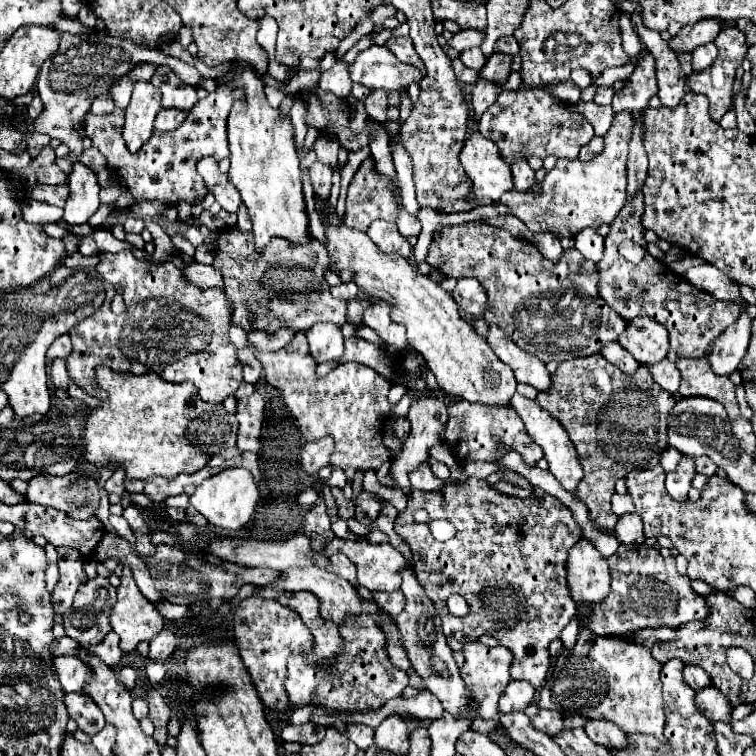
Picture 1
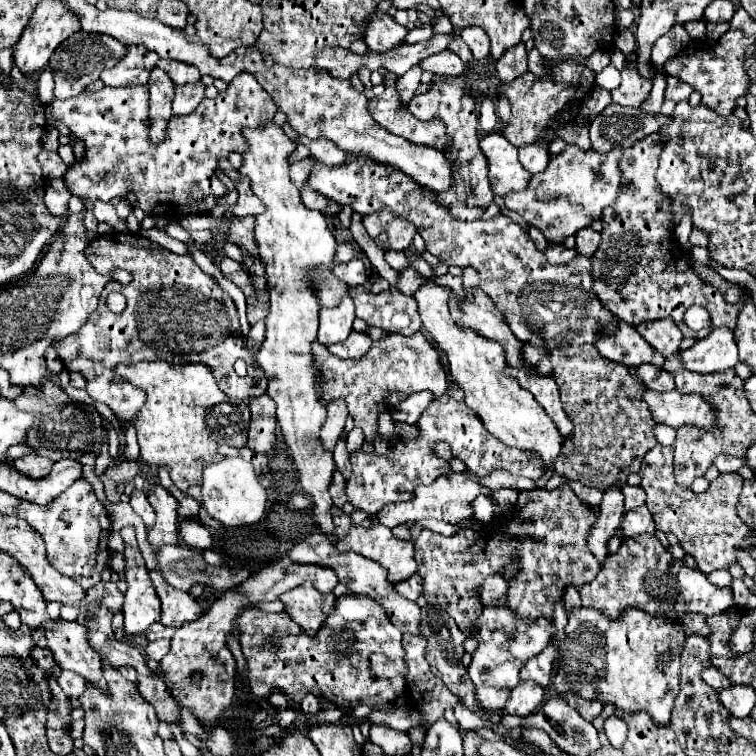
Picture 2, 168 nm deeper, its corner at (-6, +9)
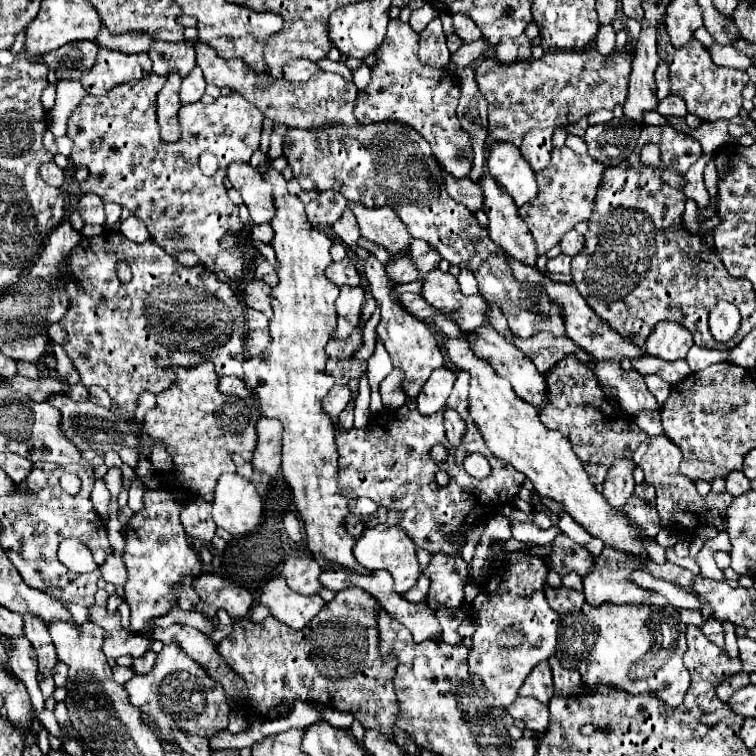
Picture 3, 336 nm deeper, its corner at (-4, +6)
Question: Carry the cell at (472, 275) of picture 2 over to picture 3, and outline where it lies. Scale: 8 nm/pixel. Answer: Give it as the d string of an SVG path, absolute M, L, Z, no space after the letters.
M461 269L461 273L459 273L459 285L461 285L461 291L465 293L465 295L477 295L479 291L477 291L477 281L475 281L475 275L471 273L471 271L465 271L465 269Z

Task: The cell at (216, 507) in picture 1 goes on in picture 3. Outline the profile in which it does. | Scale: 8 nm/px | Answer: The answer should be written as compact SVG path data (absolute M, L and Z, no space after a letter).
M225 473L217 481L213 521L217 527L239 537L253 531L263 515L263 499L253 483L239 473Z

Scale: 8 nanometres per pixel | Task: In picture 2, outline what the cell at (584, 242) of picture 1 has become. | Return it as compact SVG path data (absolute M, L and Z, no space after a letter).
M587 226L587 228L577 232L577 246L575 246L575 250L579 254L593 256L593 252L597 252L597 248L599 248L599 242L601 242L601 234L595 232L591 226Z

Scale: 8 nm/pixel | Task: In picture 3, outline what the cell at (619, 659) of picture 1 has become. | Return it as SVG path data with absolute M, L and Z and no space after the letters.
M547 589L551 607L561 619L557 659L563 667L577 669L589 689L599 689L603 683L609 683L621 685L633 695L655 695L671 707L683 701L691 679L683 665L685 623L675 607L625 607L613 603L593 607L583 601L581 591Z

